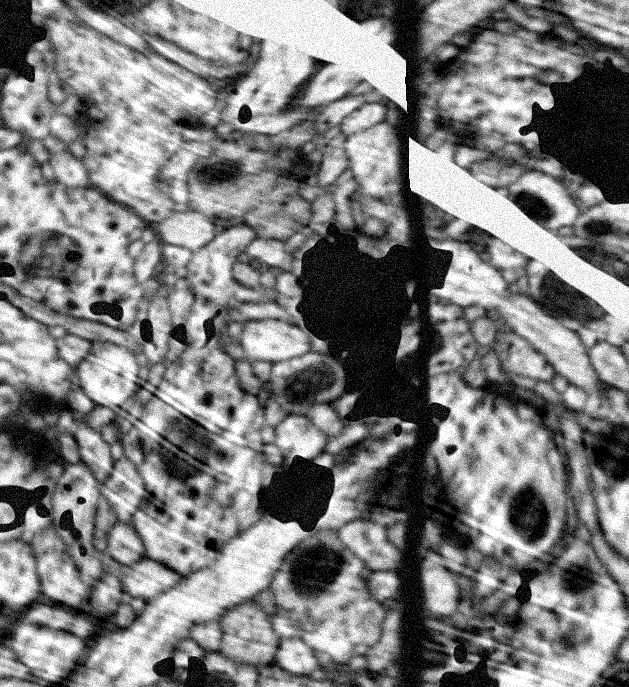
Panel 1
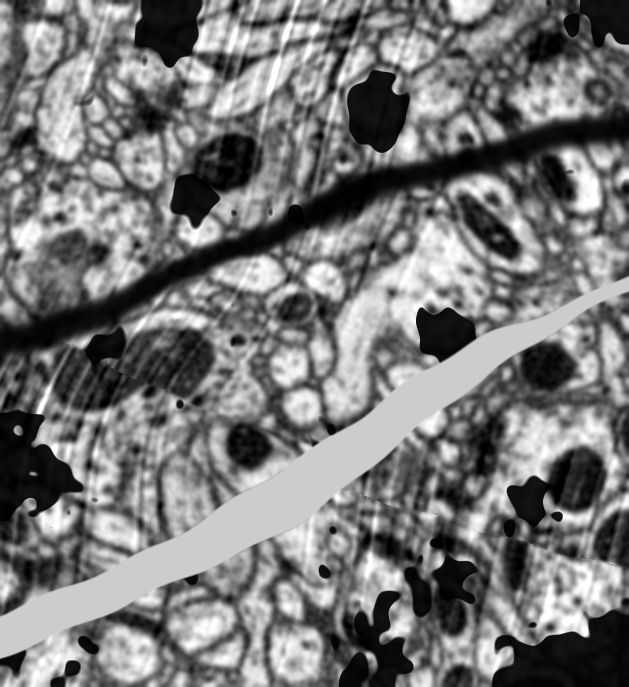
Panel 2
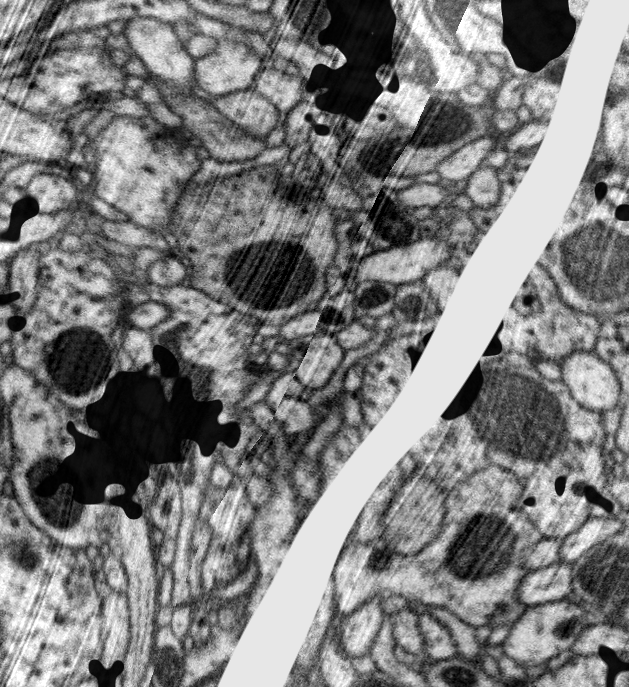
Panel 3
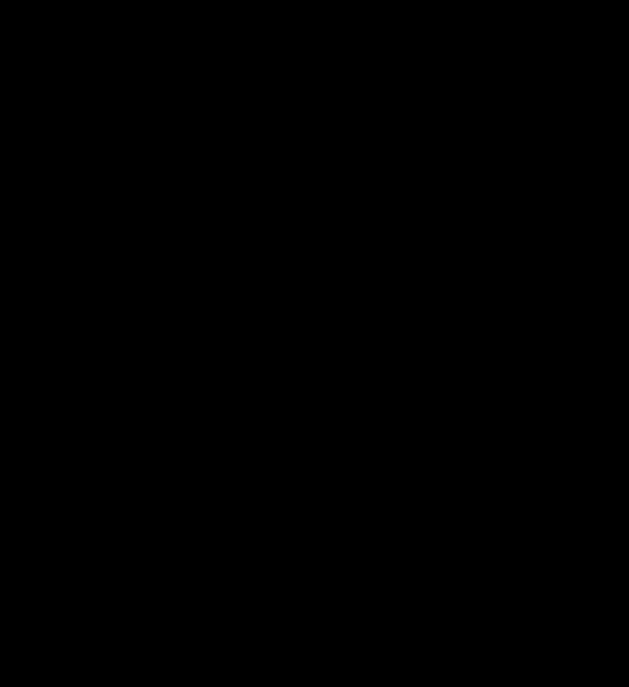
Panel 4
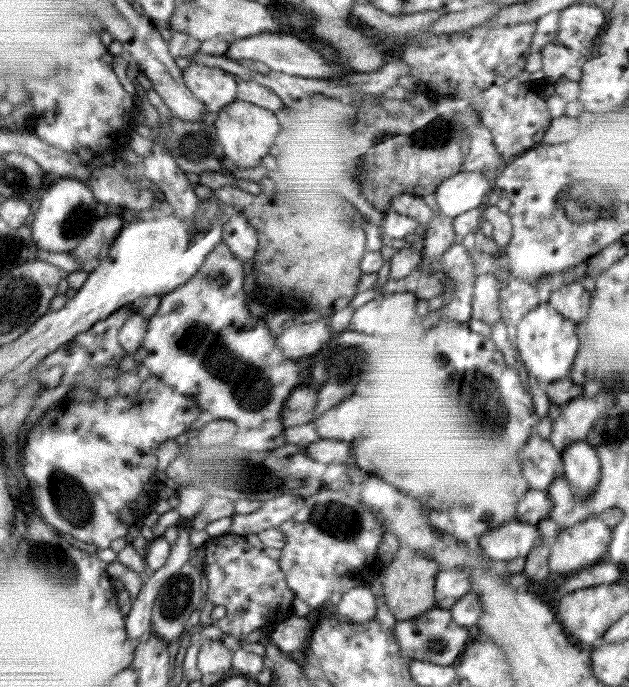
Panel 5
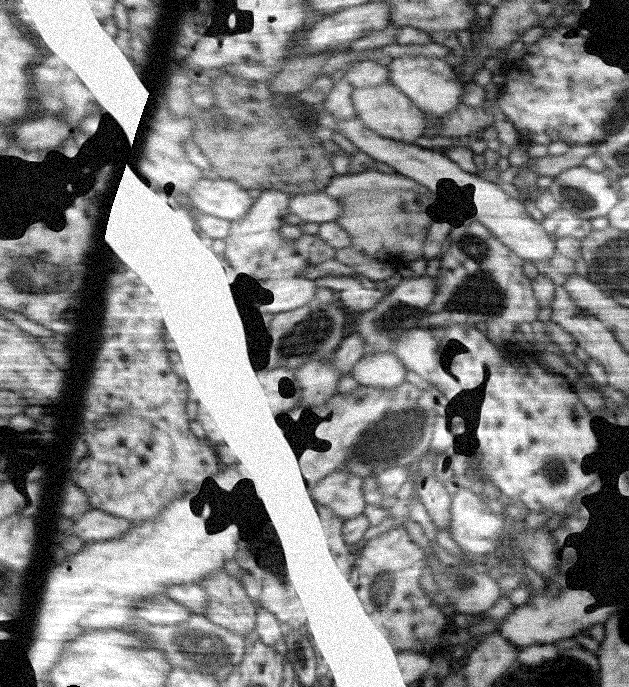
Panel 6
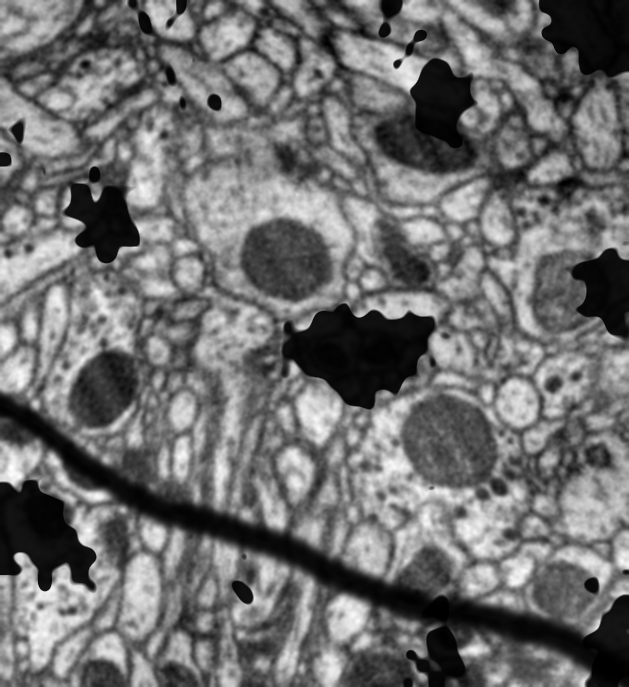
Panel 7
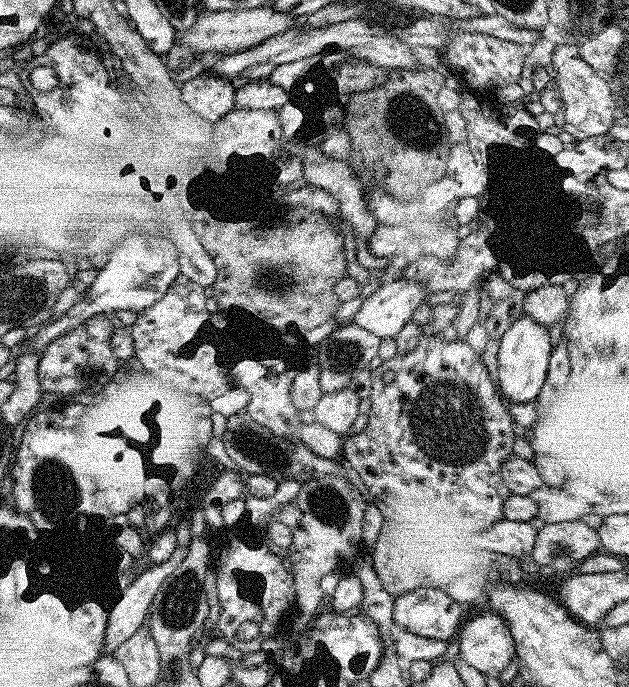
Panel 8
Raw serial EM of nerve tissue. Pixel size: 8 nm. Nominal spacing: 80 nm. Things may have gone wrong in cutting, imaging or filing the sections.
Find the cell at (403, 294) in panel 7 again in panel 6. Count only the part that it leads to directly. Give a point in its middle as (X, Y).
(281, 294)

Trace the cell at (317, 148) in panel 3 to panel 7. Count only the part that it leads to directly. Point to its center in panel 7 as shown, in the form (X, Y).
(336, 117)

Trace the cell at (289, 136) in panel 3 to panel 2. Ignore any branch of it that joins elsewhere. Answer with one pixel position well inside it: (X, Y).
(312, 82)

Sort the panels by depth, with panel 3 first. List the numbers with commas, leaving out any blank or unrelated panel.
3, 7, 2, 8, 5, 1, 6

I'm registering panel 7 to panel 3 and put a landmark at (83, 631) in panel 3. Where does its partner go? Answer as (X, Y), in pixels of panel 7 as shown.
(106, 579)

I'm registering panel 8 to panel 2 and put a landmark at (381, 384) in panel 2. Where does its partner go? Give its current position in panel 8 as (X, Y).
(247, 405)

